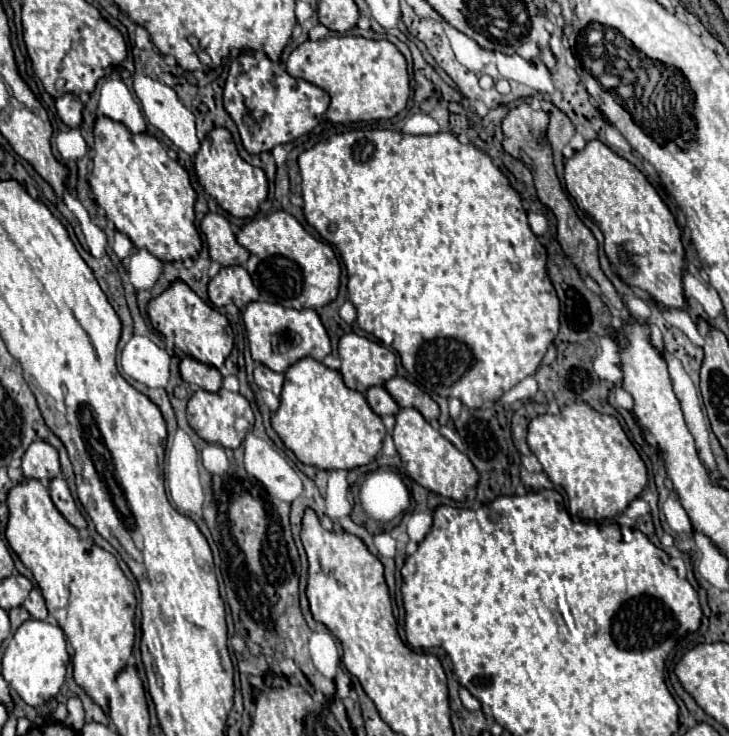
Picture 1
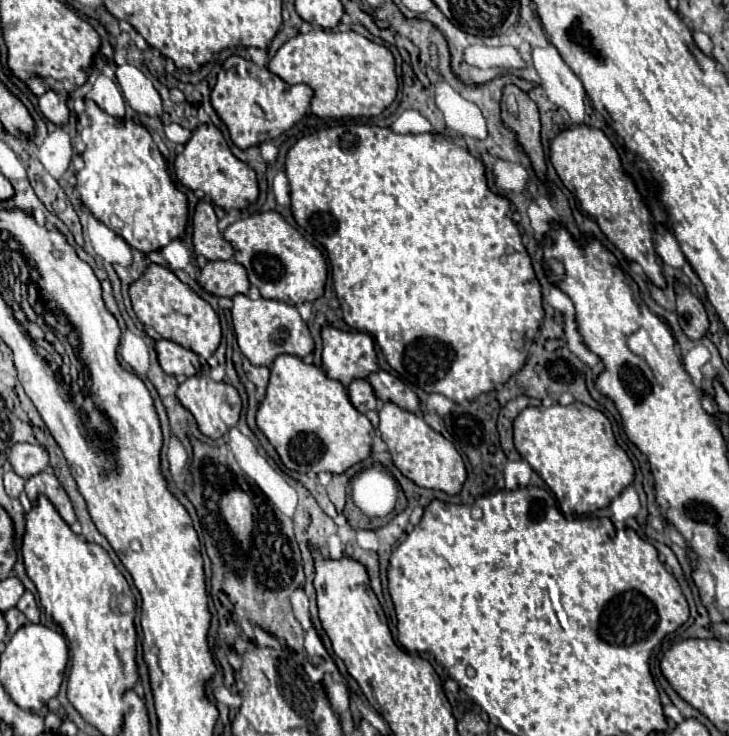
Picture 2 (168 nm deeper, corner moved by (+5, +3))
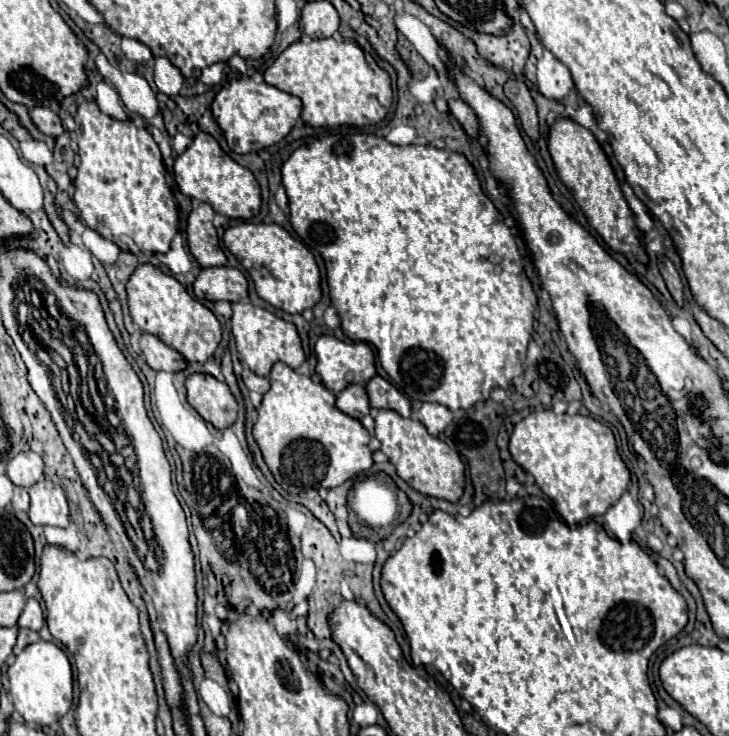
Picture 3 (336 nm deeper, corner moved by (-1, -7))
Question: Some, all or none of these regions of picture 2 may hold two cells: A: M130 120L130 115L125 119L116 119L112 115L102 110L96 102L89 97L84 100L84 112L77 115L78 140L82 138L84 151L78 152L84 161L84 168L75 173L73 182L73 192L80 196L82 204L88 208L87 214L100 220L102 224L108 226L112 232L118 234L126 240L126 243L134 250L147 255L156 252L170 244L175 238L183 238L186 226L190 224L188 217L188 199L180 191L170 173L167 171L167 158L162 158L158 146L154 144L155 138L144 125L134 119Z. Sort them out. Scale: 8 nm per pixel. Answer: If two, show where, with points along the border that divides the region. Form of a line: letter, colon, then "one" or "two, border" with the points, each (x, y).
A: one

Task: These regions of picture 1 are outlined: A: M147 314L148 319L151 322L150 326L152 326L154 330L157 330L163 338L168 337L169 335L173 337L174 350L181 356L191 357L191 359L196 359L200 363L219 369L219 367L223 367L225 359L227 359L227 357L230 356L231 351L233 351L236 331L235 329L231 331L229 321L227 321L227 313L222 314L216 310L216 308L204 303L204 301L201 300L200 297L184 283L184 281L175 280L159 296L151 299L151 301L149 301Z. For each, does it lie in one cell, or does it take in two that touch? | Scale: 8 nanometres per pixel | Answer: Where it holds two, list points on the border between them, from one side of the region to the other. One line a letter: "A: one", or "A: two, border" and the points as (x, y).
A: one

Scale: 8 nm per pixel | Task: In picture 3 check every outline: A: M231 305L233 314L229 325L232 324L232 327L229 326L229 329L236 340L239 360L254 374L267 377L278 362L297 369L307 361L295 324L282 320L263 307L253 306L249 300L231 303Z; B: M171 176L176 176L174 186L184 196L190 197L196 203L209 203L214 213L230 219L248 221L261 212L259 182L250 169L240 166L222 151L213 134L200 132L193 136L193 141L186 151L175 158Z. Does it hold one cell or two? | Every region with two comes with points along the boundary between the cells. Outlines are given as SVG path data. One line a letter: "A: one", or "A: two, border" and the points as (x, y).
A: one
B: one

